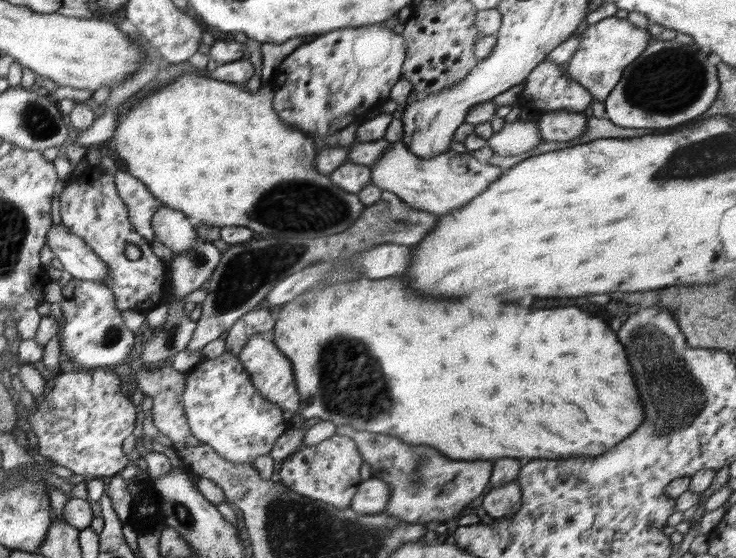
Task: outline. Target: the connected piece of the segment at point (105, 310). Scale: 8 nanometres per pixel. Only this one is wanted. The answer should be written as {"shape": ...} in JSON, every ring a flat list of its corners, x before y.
{"shape":[[72,277,72,279,62,287,62,300,59,303,62,311,62,325,60,330,60,345,62,359,68,359,74,365,78,364,83,370,93,370,96,368,107,368,116,364,129,361,129,356,134,350,134,333,123,321,122,310,115,307,114,293,102,282,88,279]]}

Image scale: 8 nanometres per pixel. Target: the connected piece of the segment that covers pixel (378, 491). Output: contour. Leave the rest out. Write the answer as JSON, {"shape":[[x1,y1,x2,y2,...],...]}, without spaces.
{"shape":[[375,476,358,485,349,507,360,514,380,513,386,506,390,493,390,487]]}

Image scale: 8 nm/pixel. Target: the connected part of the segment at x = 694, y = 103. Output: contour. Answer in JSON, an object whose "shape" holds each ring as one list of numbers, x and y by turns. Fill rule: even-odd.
{"shape":[[656,40,649,44,636,60,633,60,620,77,620,82,610,91,604,102,608,120,624,128,679,128,700,120,700,116,717,100,720,81,717,68,708,62,708,54,696,45,679,45,675,40]]}

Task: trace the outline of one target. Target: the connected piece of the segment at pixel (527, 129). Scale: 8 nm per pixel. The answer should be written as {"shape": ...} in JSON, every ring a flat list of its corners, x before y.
{"shape":[[538,121,507,123,500,132,496,132,487,140,494,155,512,156,530,150,540,141,538,136]]}

